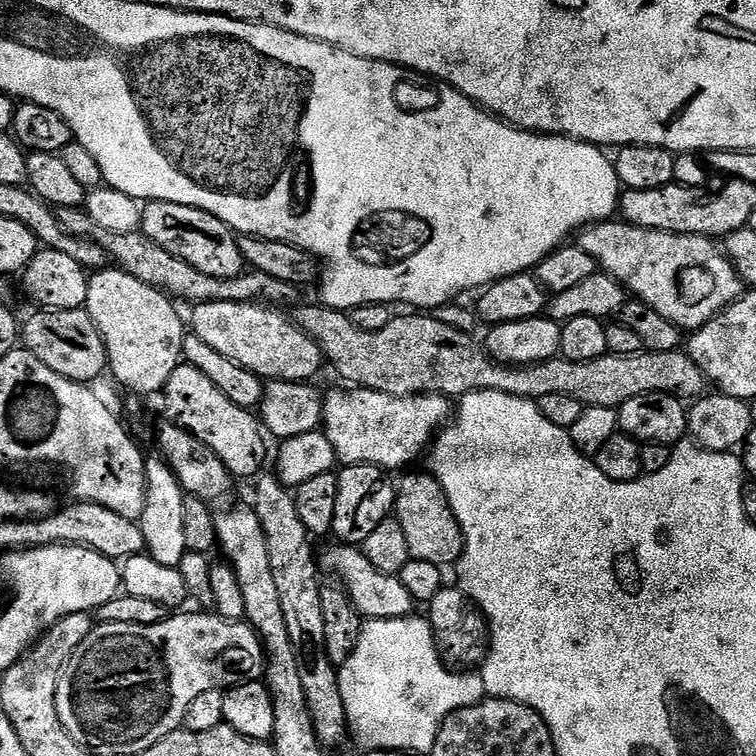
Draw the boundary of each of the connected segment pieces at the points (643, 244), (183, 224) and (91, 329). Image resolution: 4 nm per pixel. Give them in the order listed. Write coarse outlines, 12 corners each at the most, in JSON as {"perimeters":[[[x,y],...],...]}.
{"perimeters":[[[613,218],[578,243],[635,299],[695,330],[746,288],[706,236]],[[178,202],[144,204],[144,235],[210,278],[246,271],[237,233]],[[84,308],[36,310],[22,344],[54,374],[91,385],[109,371]]]}

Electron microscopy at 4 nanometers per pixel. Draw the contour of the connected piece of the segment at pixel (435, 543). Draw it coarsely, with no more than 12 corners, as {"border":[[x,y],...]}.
{"border":[[431,471],[399,477],[412,559],[455,565],[464,531]]}

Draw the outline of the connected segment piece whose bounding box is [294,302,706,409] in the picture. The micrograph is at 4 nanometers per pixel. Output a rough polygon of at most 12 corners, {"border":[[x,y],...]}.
{"border":[[432,314],[358,330],[294,322],[352,386],[395,396],[498,390],[585,406],[705,395],[687,351],[500,364]]}

